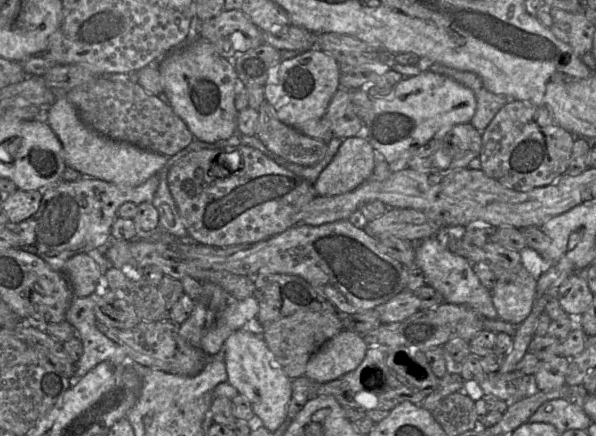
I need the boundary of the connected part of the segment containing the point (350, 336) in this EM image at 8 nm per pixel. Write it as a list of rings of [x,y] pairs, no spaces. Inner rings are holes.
[[[343,329],[311,356],[304,376],[317,383],[336,380],[356,369],[367,350],[360,334]]]

